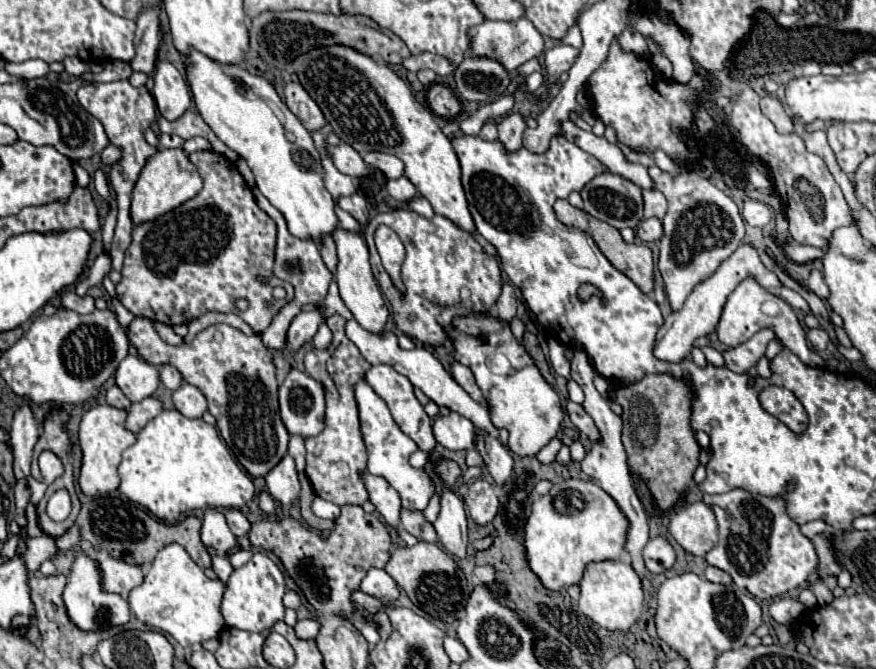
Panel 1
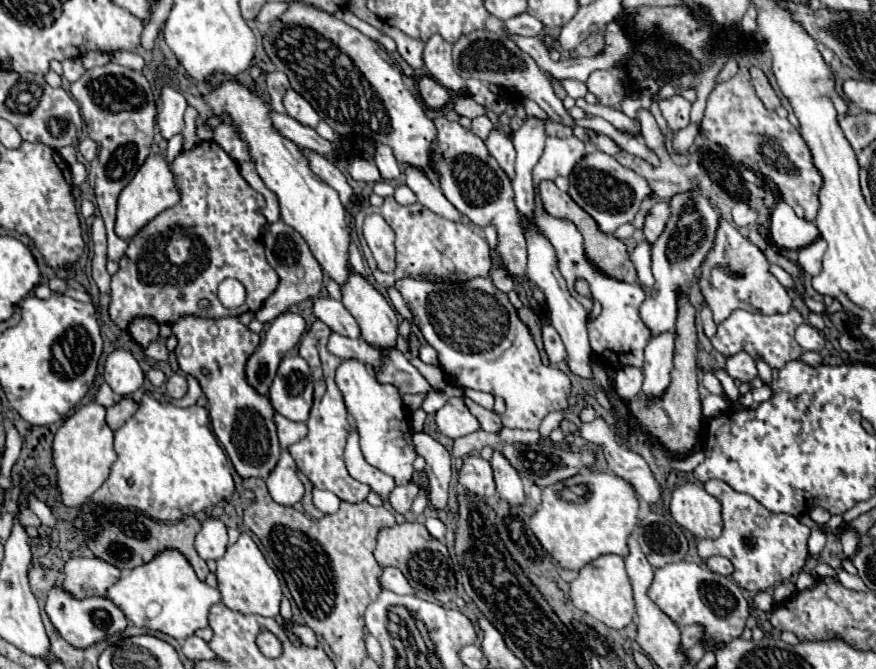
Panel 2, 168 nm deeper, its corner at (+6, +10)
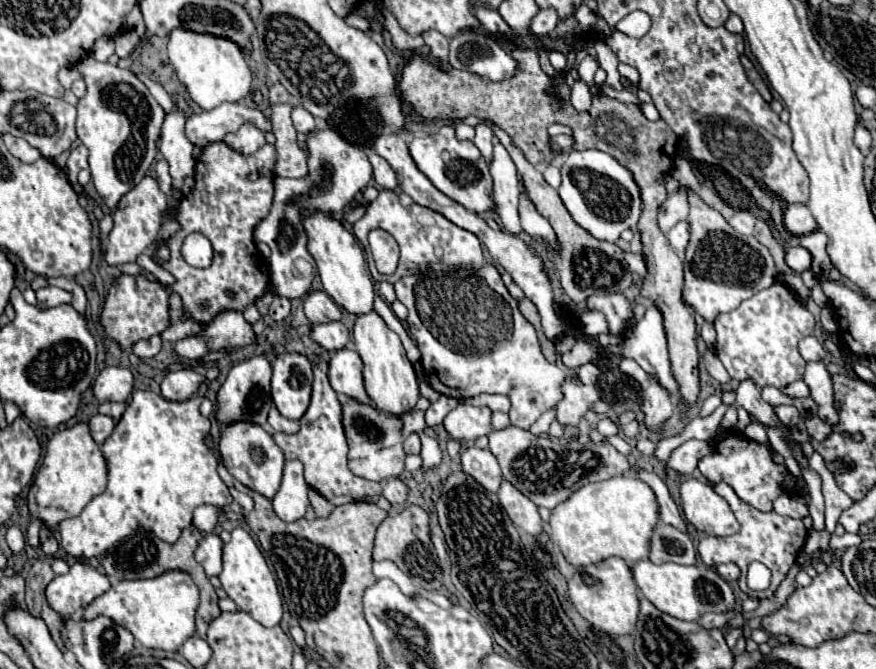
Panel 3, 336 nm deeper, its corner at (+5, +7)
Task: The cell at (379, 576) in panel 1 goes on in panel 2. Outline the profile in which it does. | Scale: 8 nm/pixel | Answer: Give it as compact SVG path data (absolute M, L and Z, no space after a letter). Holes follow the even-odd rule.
M388 566L386 570L384 570L384 574L382 574L382 578L380 578L380 582L382 582L382 588L386 588L386 590L392 590L392 592L396 592L396 594L402 594L402 596L416 596L416 590L412 588L412 584L404 578L404 574L398 570L398 568L394 568L394 566Z

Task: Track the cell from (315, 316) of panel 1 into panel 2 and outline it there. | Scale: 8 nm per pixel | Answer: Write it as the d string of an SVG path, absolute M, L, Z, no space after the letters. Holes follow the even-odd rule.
M280 314L266 330L264 342L246 362L246 380L262 396L268 394L282 356L292 350L306 330L300 314Z

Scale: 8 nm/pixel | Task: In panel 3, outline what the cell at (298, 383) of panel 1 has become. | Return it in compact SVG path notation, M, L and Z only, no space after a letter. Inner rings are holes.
M285 353L273 359L271 395L283 417L299 421L305 415L311 399L311 383L313 373L307 357Z

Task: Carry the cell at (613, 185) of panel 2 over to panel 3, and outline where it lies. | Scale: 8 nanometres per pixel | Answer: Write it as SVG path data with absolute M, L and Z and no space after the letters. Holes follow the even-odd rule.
M597 149L571 151L563 157L561 177L563 183L559 187L559 195L567 211L593 237L615 243L625 229L637 227L643 209L641 189L635 183L633 173L629 173L629 169L625 169L617 159Z

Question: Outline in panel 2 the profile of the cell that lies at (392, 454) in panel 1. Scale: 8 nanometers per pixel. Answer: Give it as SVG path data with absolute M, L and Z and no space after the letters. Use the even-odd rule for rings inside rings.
M354 358L344 360L338 366L336 384L344 396L344 404L350 416L354 418L366 462L390 474L396 480L396 484L408 484L414 474L412 462L416 458L416 452L412 444L410 420L402 406L402 394L394 386L380 386L376 378L372 378L368 366ZM406 432L410 432L410 442Z

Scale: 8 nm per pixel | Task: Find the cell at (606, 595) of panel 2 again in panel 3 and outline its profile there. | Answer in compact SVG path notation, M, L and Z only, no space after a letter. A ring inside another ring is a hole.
M609 557L601 563L579 567L569 579L569 599L583 619L587 619L595 629L609 635L629 635L637 623L639 597L637 585L633 581L631 569L621 557Z

